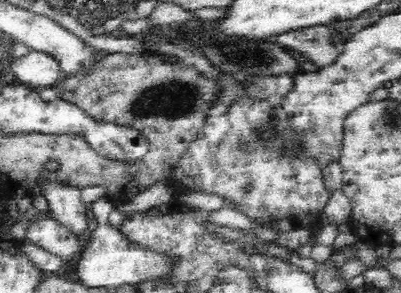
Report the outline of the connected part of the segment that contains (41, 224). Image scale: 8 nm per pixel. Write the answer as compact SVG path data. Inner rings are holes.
M54 217L29 219L26 239L65 262L73 260L81 251L82 243L71 232L65 231L63 224Z

